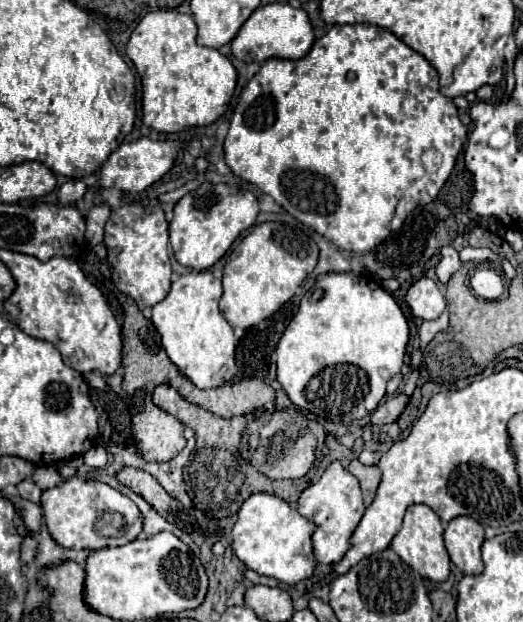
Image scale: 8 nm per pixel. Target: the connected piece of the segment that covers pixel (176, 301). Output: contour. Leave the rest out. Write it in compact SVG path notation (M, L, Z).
M209 270L179 276L165 300L153 306L153 326L161 336L161 344L169 360L185 374L197 388L217 388L229 382L235 372L235 346L233 328L219 312L219 298L223 294L221 280L213 278Z

